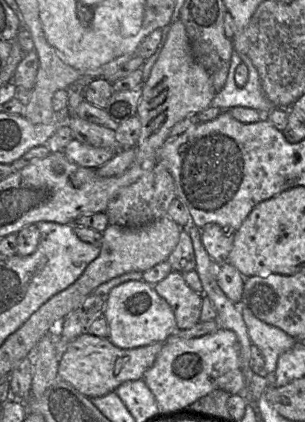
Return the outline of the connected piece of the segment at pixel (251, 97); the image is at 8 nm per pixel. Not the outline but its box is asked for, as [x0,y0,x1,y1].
[210,52,275,114]

